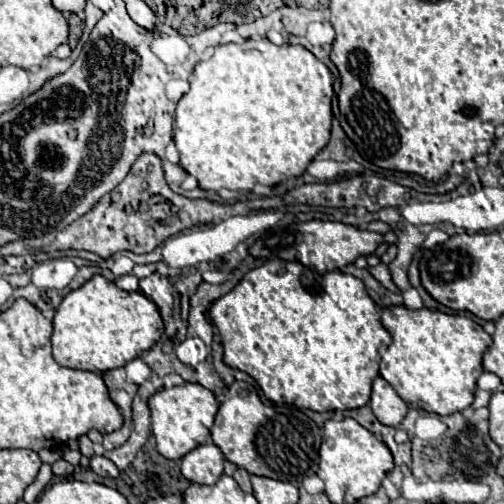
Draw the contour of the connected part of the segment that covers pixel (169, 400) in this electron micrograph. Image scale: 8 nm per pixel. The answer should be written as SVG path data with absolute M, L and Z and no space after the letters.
M183 383L179 387L161 389L159 393L149 397L147 405L151 409L151 429L155 435L157 451L173 461L181 459L191 449L209 441L211 425L219 407L215 395L197 383Z

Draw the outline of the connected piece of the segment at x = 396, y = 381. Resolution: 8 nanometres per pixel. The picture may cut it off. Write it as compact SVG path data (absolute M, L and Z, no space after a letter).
M405 305L385 307L381 321L393 341L381 357L379 373L405 403L437 415L451 415L473 403L477 377L483 373L481 357L491 345L491 335L481 325L465 315L431 311L427 307L407 309Z

